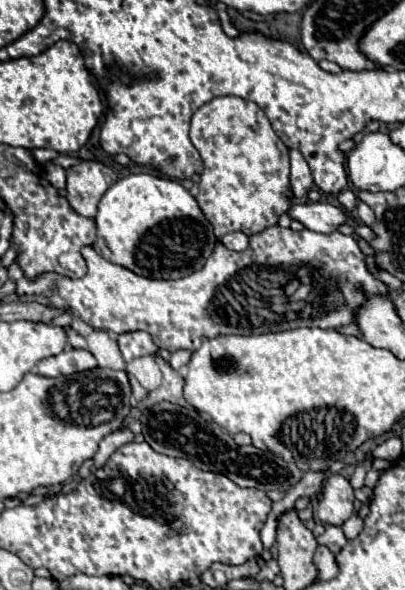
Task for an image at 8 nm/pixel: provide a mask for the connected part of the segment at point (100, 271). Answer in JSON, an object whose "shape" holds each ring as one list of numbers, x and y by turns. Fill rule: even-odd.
{"shape":[[273,225,257,235,251,235,249,247,241,253,217,243,209,261,205,261,199,271,181,279,141,277,121,265,103,259,93,247,83,247,81,253,87,261,87,273,81,279,75,281,71,277,61,277,59,273,41,273,35,279,23,277,21,281,17,281,17,293,45,295,51,301,50,306,57,309,71,307,93,329,111,329,115,333,147,331,159,349,167,349,171,353,177,349,195,351,199,349,203,339,213,339,219,335,259,335,297,327,331,329,349,325,355,321,357,307,369,295,387,295,387,287,367,271,367,263,361,249,357,247,357,241,339,231,325,235,309,229,293,231],[357,285,365,287,365,293,361,293]]}

